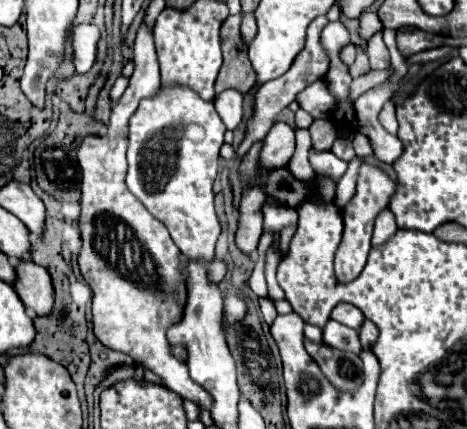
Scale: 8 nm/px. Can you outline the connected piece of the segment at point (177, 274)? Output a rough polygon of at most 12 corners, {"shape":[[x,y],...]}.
{"shape":[[138,30],[106,136],[78,148],[82,250],[104,346],[210,410],[166,330],[178,246],[124,182],[128,120],[160,90]]}

